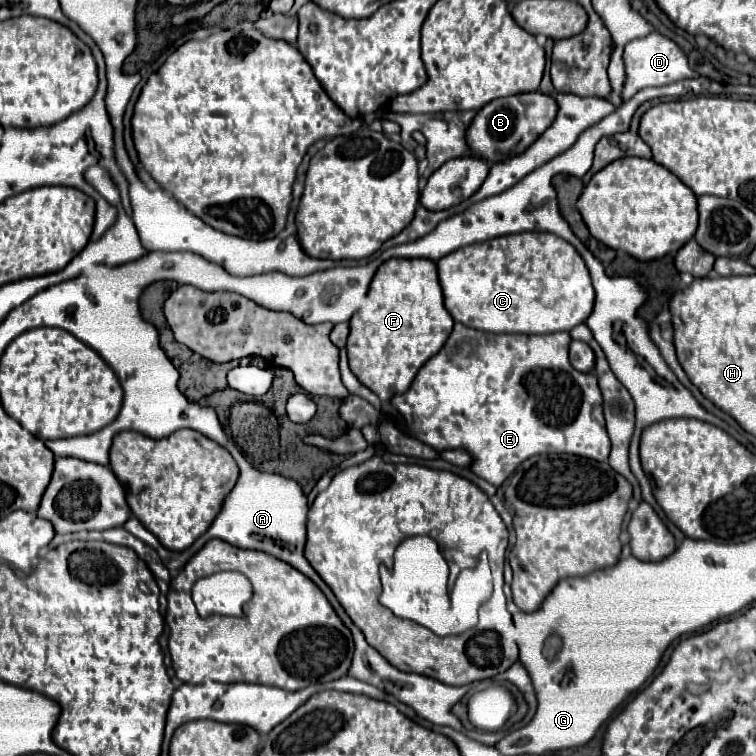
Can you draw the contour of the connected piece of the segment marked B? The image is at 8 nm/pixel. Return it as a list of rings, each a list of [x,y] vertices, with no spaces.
[[[541,92],[517,94],[511,98],[499,98],[489,102],[475,114],[471,126],[467,128],[467,144],[471,146],[471,154],[487,160],[489,164],[499,162],[499,158],[515,156],[531,146],[555,120],[557,104],[551,96]]]

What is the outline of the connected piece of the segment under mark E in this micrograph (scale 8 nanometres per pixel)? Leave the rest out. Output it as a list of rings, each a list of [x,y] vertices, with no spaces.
[[[457,322],[443,348],[421,366],[411,388],[391,400],[403,418],[403,432],[437,452],[465,448],[475,458],[471,470],[493,486],[501,486],[521,462],[537,454],[550,458],[575,454],[605,462],[611,442],[605,430],[601,390],[593,372],[583,374],[571,366],[569,342],[569,332],[537,336],[491,334]]]

